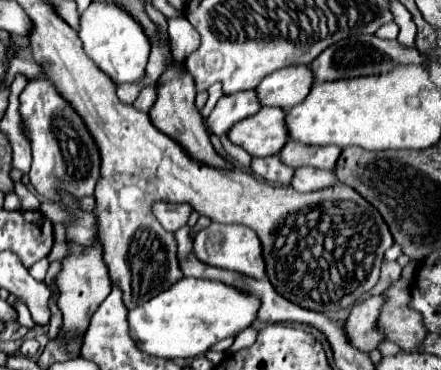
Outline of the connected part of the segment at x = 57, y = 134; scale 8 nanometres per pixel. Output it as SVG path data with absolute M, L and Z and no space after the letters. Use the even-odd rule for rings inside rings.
M31 79L19 99L19 113L27 125L33 149L29 179L35 191L55 203L61 193L73 193L73 197L93 195L99 179L99 151L81 117L69 109L69 103L57 95L55 87L47 79Z

